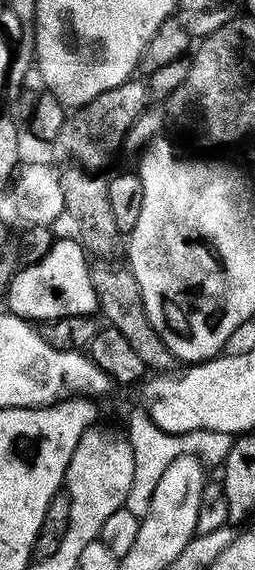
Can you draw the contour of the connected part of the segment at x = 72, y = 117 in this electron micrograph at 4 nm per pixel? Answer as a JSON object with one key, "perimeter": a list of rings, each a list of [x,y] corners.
{"perimeter":[[[131,79],[122,85],[114,86],[89,103],[79,104],[69,114],[66,125],[62,125],[62,133],[58,140],[60,151],[69,155],[69,160],[75,161],[86,168],[96,171],[103,170],[125,144],[127,133],[140,119],[141,113],[149,108],[149,86],[139,79]]]}

